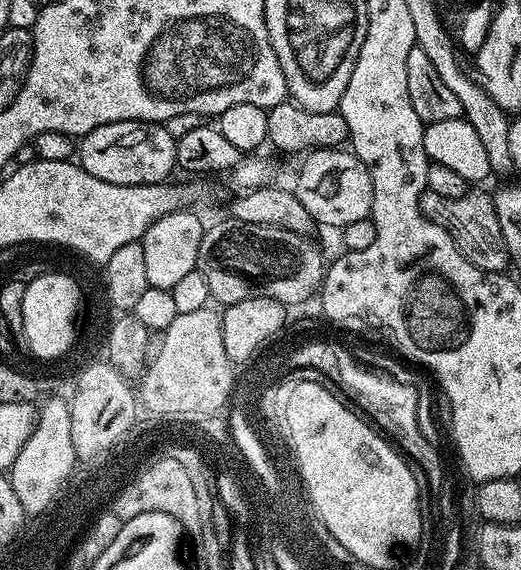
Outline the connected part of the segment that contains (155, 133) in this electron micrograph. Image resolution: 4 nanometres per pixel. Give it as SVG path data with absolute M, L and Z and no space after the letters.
M123 119L102 125L83 136L78 143L78 162L86 169L86 173L114 185L162 183L171 176L168 175L171 171L177 170L176 141L161 124Z

